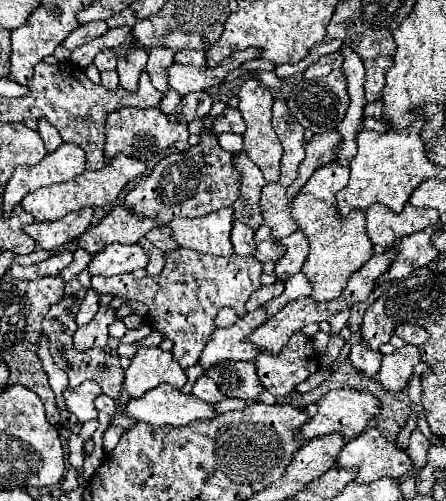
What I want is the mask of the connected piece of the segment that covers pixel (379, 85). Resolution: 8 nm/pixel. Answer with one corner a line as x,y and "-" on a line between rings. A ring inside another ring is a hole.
376,57
376,61
364,61
364,67
366,67
364,93
366,93
368,101
374,103
374,101
382,99
382,93
386,87
386,73
392,65
394,65
394,61
388,57

